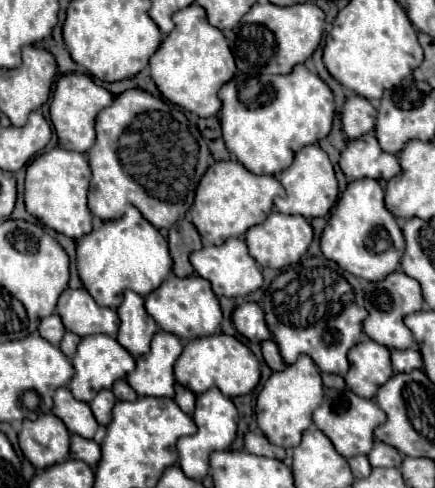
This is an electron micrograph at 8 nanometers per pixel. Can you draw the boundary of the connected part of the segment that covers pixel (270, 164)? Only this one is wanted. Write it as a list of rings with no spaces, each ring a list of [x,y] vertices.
[[[296,64],[294,72],[278,76],[238,74],[220,88],[218,96],[222,100],[220,124],[226,148],[254,174],[278,176],[292,164],[298,150],[326,138],[332,128],[332,90],[304,64]]]

